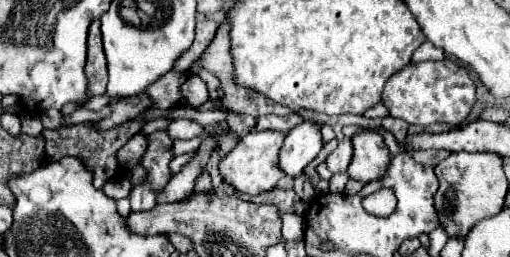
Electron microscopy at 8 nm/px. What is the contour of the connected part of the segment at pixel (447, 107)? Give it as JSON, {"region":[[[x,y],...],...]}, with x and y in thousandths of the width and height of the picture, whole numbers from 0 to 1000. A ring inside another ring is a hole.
{"region":[[[871,226],[863,241],[820,241],[800,249],[792,272],[780,272],[753,335],[749,405],[761,420],[765,451],[788,459],[800,482],[839,490],[851,475],[878,475],[878,482],[906,482],[925,412],[929,412],[929,358],[933,327],[910,257],[898,241]]]}

